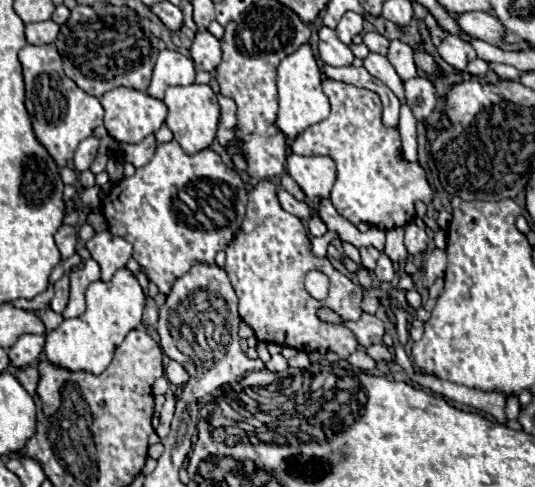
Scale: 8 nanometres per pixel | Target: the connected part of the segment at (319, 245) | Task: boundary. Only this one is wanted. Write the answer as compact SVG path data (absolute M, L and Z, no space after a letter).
M326 231L326 235L322 237L312 237L310 243L312 243L312 251L318 255L318 257L326 257L326 249L330 245L330 241L334 241L338 235L334 231Z

